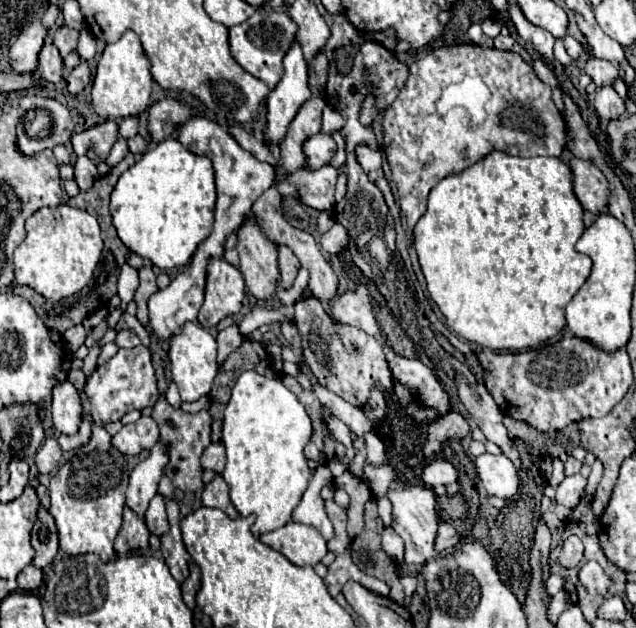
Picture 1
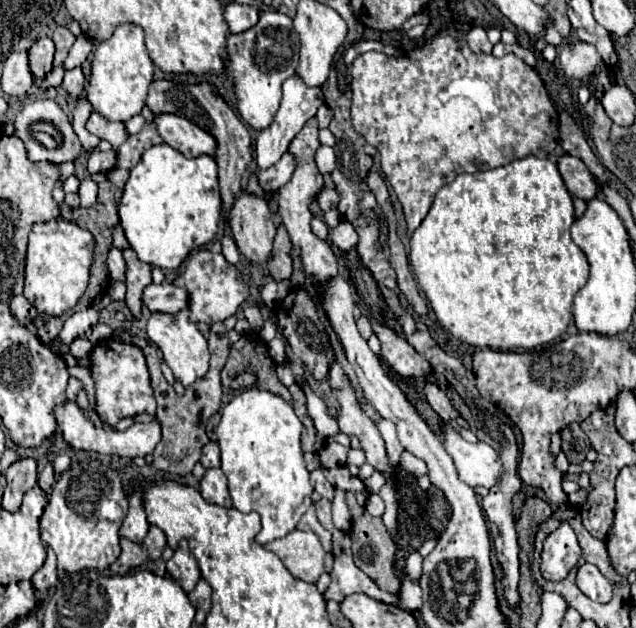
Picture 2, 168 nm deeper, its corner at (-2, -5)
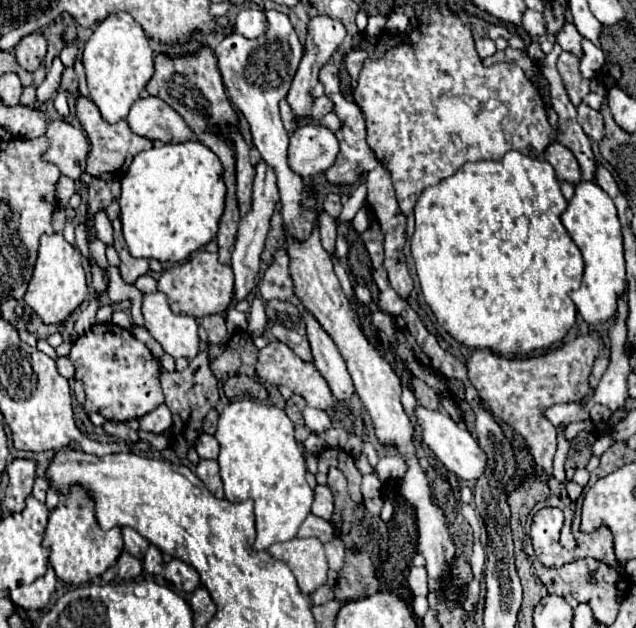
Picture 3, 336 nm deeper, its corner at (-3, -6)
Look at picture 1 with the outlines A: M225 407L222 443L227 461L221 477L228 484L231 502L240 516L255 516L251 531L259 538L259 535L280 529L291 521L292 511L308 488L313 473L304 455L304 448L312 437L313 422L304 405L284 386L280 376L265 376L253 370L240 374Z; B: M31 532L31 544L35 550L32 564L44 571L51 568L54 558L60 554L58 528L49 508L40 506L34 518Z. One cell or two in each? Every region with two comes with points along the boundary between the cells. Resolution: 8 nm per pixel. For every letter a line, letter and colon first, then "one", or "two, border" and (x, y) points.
A: one
B: one

